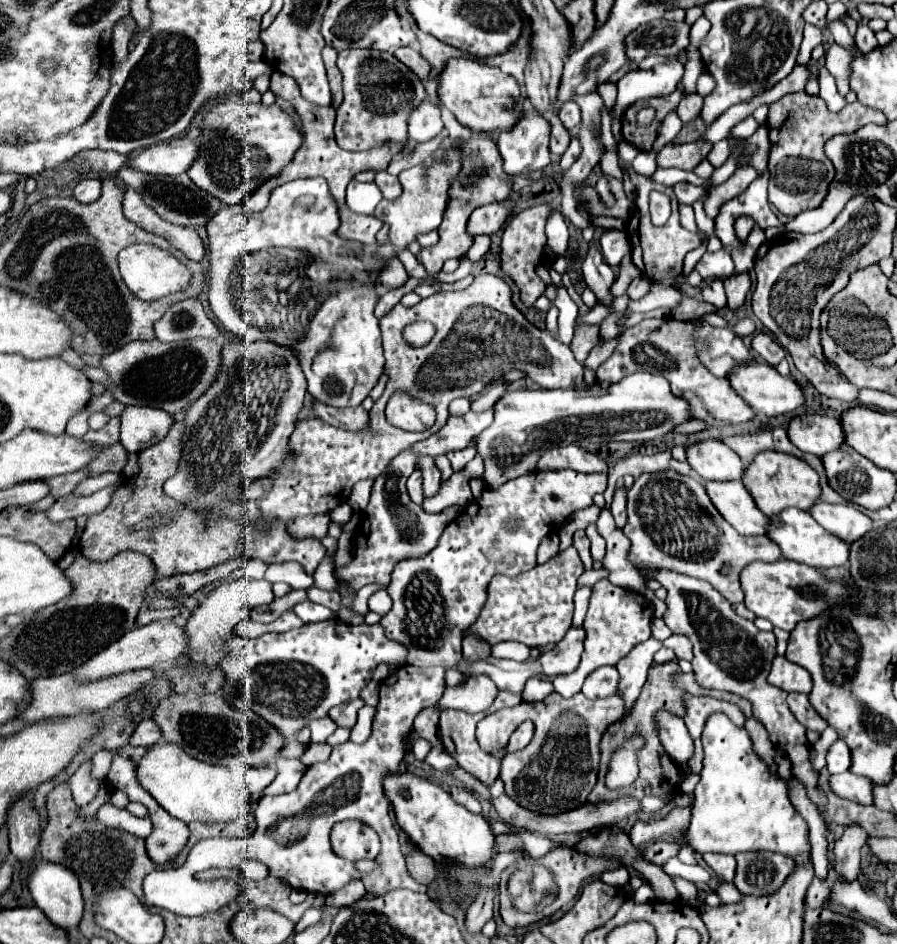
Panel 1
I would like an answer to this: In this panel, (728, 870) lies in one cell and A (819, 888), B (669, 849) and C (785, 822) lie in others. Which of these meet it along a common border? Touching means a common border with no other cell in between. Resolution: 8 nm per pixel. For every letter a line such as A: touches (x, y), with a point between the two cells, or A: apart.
A: apart
B: apart
C: touches (719, 852)

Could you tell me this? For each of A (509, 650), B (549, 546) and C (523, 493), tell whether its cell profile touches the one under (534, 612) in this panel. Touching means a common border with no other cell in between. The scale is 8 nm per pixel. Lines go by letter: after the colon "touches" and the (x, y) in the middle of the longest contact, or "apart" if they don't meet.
A: touches (513, 640)
B: touches (548, 560)
C: touches (487, 587)

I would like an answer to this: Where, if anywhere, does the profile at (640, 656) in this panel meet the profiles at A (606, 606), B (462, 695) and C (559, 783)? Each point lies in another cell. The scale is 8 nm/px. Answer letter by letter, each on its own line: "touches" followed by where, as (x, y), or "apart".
A: touches (632, 648)
B: apart
C: touches (622, 701)

